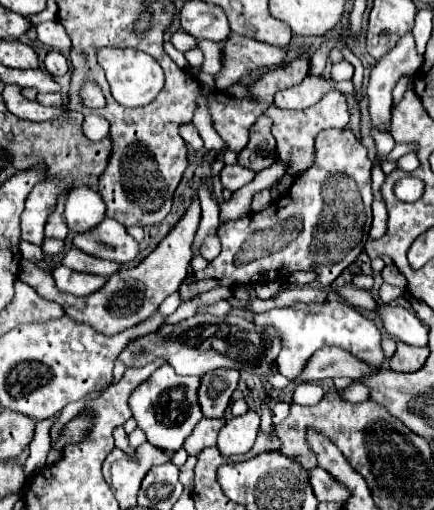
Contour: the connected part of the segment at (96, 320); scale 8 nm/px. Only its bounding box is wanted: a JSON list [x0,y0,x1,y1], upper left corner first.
[19,195,201,335]

